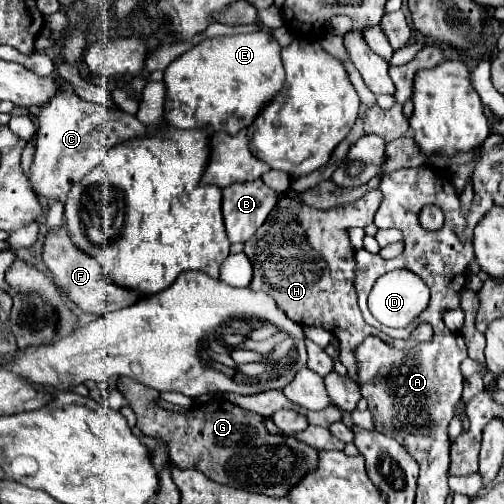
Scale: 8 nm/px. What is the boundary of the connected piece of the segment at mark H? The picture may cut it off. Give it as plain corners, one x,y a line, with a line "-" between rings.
379,189
365,193
361,199
357,199
351,205
333,207
329,211
319,211
319,209
303,205
297,197
281,195
277,201
277,207
273,207
273,211
269,213
269,219
263,223
263,227
257,229
257,233
249,241
245,241
245,255
253,263
251,289
271,295
275,299
277,307
281,307
289,315
289,319
293,319
295,323
299,323
303,327
315,325
315,327
323,327
323,329
331,331
341,341
341,357
339,359
347,367
351,379
355,379
355,369
357,369
355,349
367,335
377,335
397,349
409,349
415,345
415,343
405,343
401,339
387,337
379,329
367,325
361,311
359,311
359,305
357,305
357,295
355,295
355,287
353,287
355,257
353,257
353,247
351,247
349,237
347,237
347,229
357,227
357,225
359,227
369,225
375,217
379,205
381,205
381,191

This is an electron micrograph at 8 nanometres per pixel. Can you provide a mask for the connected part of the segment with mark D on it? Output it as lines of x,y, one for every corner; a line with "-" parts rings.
391,271
383,277
377,279
377,283
371,289
369,295
369,311
373,313
373,317
387,325
387,327
405,327
407,323
411,323
421,311
425,311
429,307
429,299
431,299
431,291
427,287
427,283
415,275
413,271

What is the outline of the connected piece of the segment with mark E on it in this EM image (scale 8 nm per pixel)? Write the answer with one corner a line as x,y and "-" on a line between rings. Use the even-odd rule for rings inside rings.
249,33
233,37
219,35
191,47
165,69
165,121
179,129
195,129
209,125
213,131
227,131
231,135
249,127
261,111
261,107
269,103
269,99
273,99
285,83
285,69
279,51
281,45
269,33

